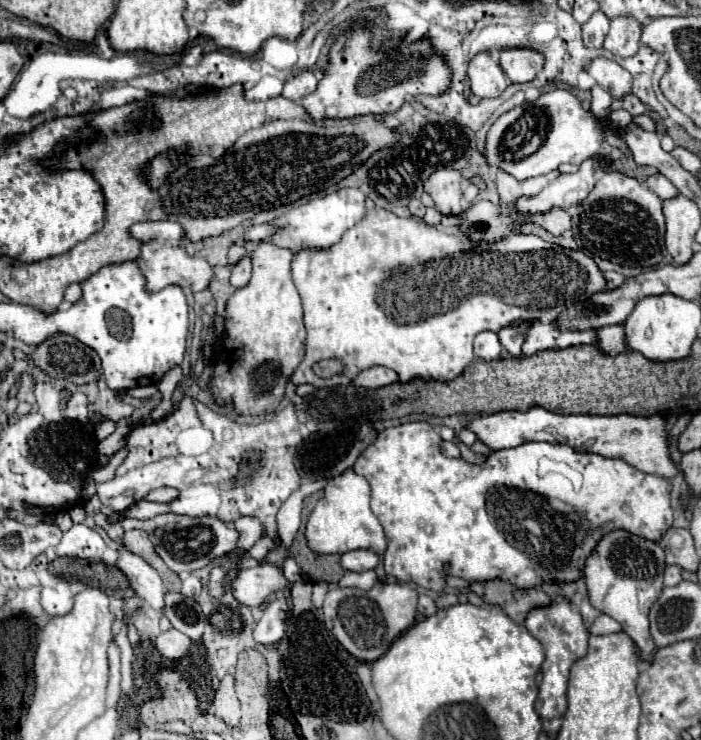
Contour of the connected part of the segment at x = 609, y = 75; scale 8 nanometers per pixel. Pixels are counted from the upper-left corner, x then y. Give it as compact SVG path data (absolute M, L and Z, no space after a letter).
M596 57L590 65L588 65L588 73L596 79L596 83L606 89L612 97L620 97L630 93L630 85L632 85L632 75L620 67L614 59L606 59L606 57Z

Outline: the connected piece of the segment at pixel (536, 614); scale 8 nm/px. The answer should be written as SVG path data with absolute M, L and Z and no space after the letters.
M558 595L548 607L534 607L528 613L524 625L536 639L542 639L542 645L546 647L546 659L542 663L542 681L538 687L536 711L542 719L564 715L568 707L568 699L566 699L568 669L572 667L576 659L586 655L586 647L588 647L588 629L584 627L584 619L576 609L572 609L570 601L564 595Z

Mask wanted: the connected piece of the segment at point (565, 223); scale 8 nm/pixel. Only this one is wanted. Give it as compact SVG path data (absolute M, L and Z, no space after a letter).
M554 211L550 215L534 215L534 219L530 219L530 221L534 225L542 225L552 235L560 235L564 229L570 227L570 215L564 211Z

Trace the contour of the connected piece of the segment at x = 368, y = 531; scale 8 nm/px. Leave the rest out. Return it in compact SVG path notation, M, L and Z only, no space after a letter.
M348 469L328 481L324 497L316 503L308 517L306 541L310 551L316 555L342 555L354 549L370 549L378 551L380 555L386 551L386 535L370 509L370 485L362 475L356 475L352 469Z

